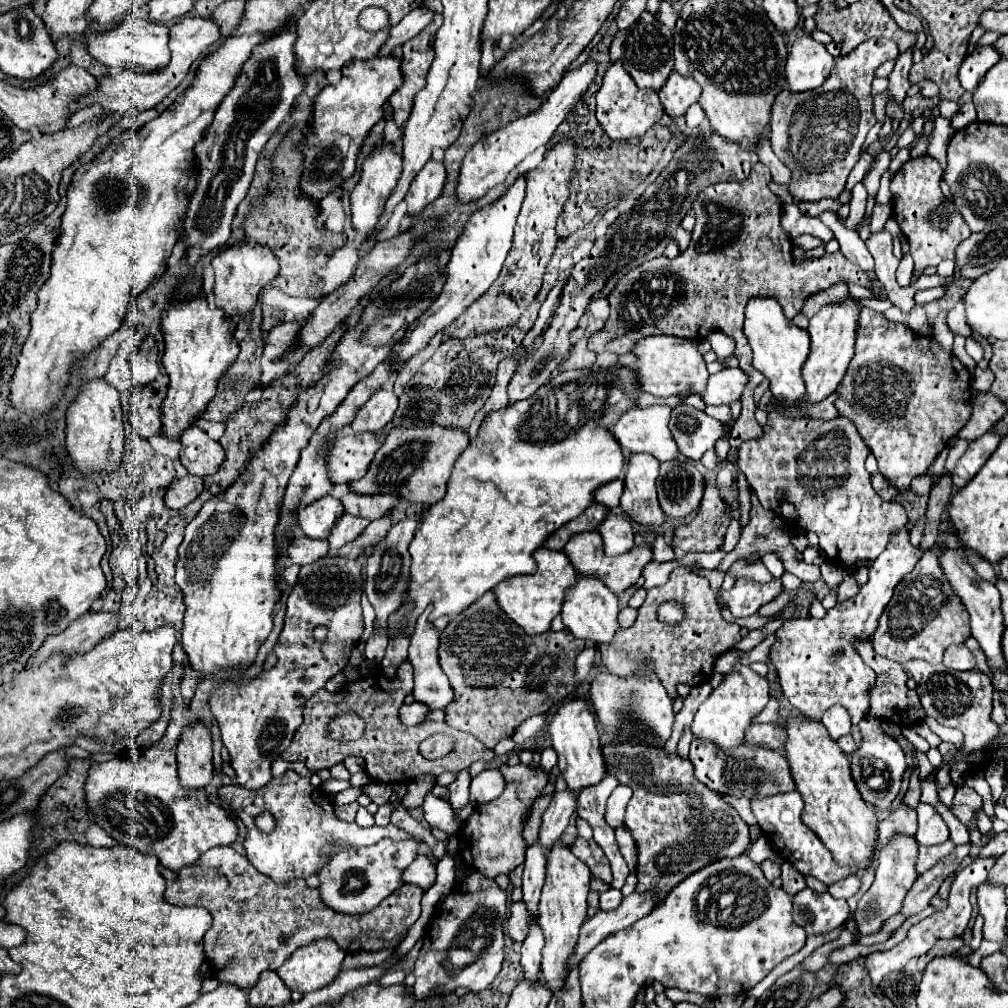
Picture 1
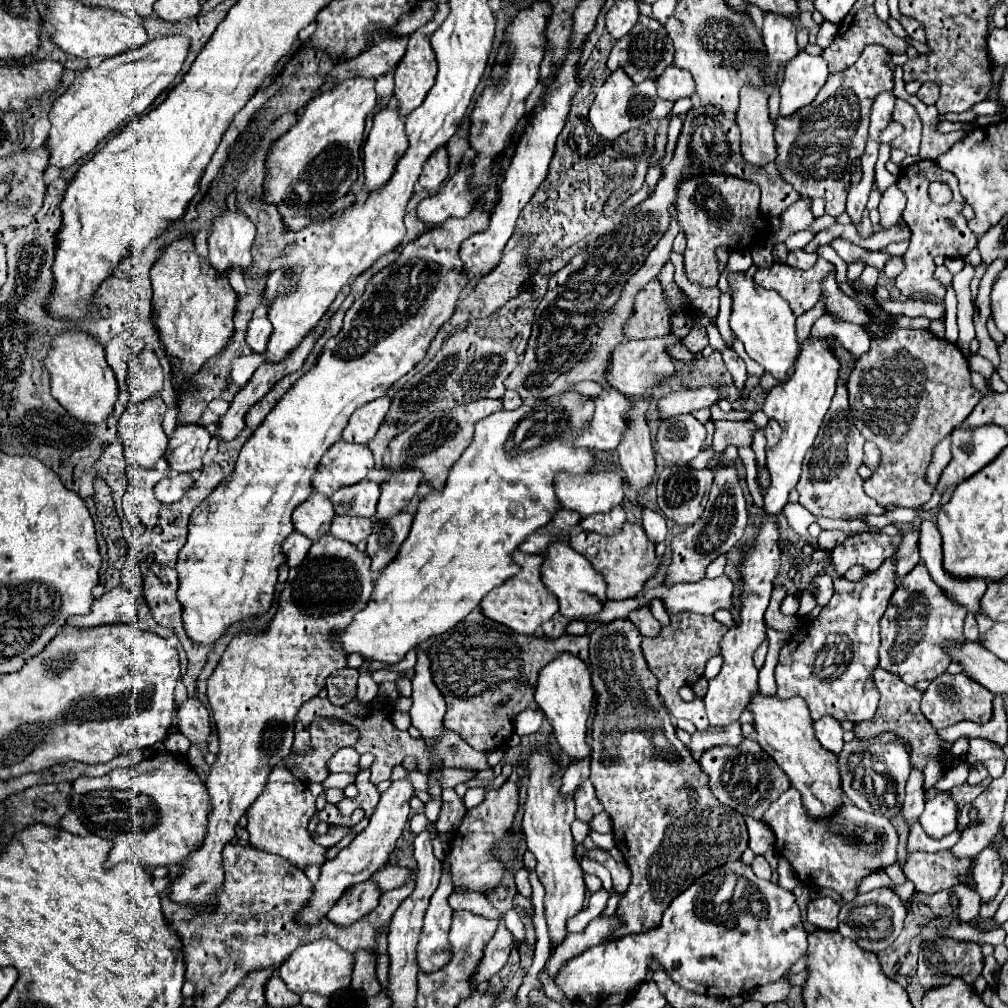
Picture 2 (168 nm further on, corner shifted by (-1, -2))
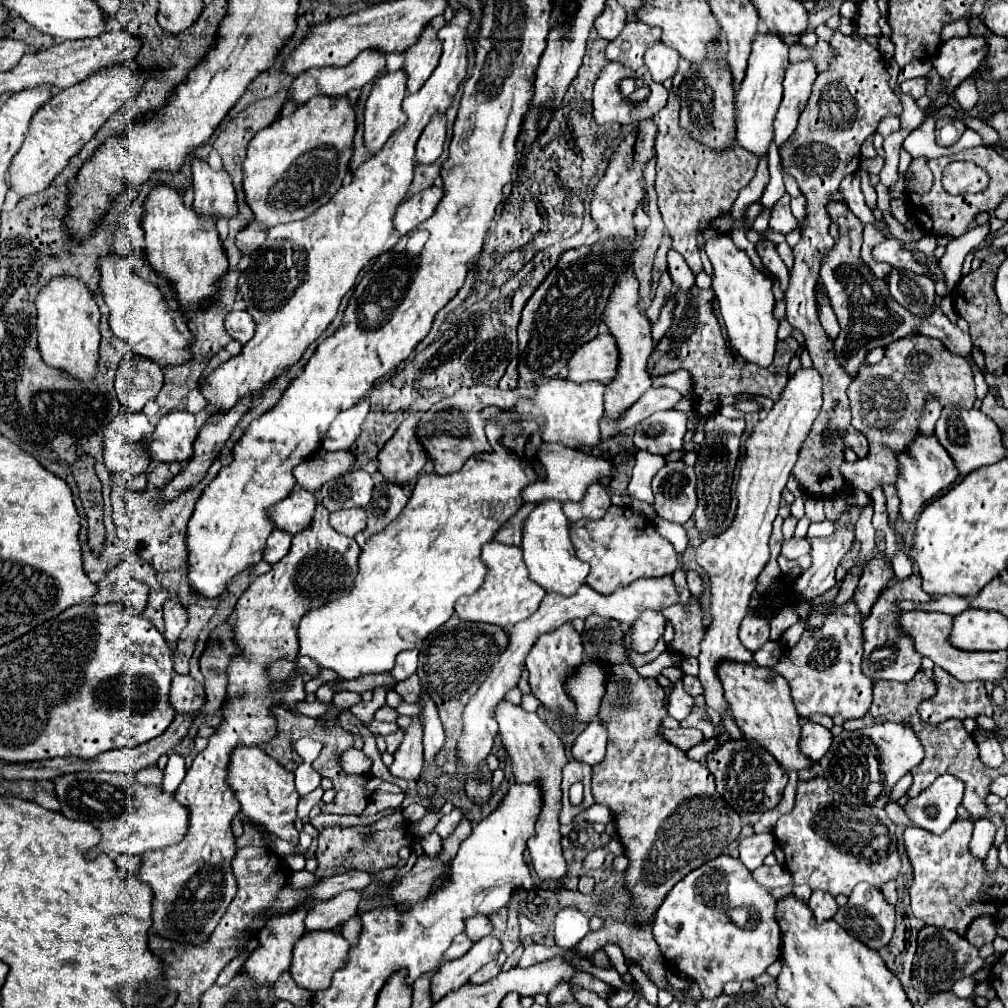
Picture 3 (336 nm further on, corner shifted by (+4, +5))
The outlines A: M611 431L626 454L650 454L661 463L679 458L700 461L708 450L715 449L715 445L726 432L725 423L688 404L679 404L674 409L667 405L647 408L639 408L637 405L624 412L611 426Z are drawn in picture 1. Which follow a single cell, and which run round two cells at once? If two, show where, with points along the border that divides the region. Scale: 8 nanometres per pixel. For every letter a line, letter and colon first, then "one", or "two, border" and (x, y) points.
A: two, border (672, 409), (668, 420), (669, 431), (682, 457)

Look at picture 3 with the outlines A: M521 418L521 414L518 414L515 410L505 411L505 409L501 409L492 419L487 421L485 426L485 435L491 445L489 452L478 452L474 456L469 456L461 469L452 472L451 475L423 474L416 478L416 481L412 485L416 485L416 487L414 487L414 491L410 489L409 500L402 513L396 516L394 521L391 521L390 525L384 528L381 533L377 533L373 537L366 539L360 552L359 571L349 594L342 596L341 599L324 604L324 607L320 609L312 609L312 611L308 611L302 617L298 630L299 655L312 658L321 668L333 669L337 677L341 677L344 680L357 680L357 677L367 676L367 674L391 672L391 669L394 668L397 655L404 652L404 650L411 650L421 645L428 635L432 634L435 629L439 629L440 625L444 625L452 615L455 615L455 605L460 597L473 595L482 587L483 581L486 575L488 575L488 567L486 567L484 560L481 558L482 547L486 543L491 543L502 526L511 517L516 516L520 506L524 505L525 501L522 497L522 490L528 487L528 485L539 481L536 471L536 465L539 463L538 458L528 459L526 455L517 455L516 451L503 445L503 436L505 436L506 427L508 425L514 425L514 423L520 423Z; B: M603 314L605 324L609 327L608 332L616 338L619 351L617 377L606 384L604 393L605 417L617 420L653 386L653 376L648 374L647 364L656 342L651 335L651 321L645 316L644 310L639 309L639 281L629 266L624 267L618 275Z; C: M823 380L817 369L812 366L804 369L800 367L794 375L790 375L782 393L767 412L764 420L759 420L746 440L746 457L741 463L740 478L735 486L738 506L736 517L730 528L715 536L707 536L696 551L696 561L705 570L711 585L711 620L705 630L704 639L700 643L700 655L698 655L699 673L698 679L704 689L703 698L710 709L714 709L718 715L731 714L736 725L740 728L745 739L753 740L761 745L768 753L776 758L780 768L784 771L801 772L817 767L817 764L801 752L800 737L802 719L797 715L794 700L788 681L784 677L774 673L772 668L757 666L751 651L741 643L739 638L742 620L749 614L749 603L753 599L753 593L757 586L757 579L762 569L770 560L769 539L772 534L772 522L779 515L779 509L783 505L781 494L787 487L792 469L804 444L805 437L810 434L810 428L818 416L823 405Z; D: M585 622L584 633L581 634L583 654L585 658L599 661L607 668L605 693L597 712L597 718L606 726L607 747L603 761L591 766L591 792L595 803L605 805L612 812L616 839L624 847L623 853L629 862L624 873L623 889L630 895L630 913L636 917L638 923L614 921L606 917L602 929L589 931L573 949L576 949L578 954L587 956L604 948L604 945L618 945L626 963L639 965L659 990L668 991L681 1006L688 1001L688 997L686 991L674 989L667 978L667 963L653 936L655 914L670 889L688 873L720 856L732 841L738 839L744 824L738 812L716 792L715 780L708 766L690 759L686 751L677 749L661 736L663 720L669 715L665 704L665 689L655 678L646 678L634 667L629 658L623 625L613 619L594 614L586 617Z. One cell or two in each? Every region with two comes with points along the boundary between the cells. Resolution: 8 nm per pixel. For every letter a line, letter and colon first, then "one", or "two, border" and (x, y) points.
A: one
B: one
C: two, border (753, 663), (724, 660), (717, 667), (729, 712)
D: one

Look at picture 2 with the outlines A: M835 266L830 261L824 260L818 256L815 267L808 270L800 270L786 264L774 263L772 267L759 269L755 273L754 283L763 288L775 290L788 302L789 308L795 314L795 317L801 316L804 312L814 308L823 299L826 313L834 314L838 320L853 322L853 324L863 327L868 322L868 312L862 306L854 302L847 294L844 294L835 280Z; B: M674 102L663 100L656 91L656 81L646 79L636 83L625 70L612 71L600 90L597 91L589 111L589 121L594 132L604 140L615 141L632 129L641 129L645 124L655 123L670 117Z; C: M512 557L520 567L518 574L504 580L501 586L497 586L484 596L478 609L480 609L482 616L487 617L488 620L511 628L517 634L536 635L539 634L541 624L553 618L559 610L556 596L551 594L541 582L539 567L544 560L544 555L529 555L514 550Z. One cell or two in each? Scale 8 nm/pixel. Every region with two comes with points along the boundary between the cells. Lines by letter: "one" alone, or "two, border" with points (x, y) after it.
A: two, border (834, 273), (830, 272), (819, 282), (822, 298)
B: one
C: one

